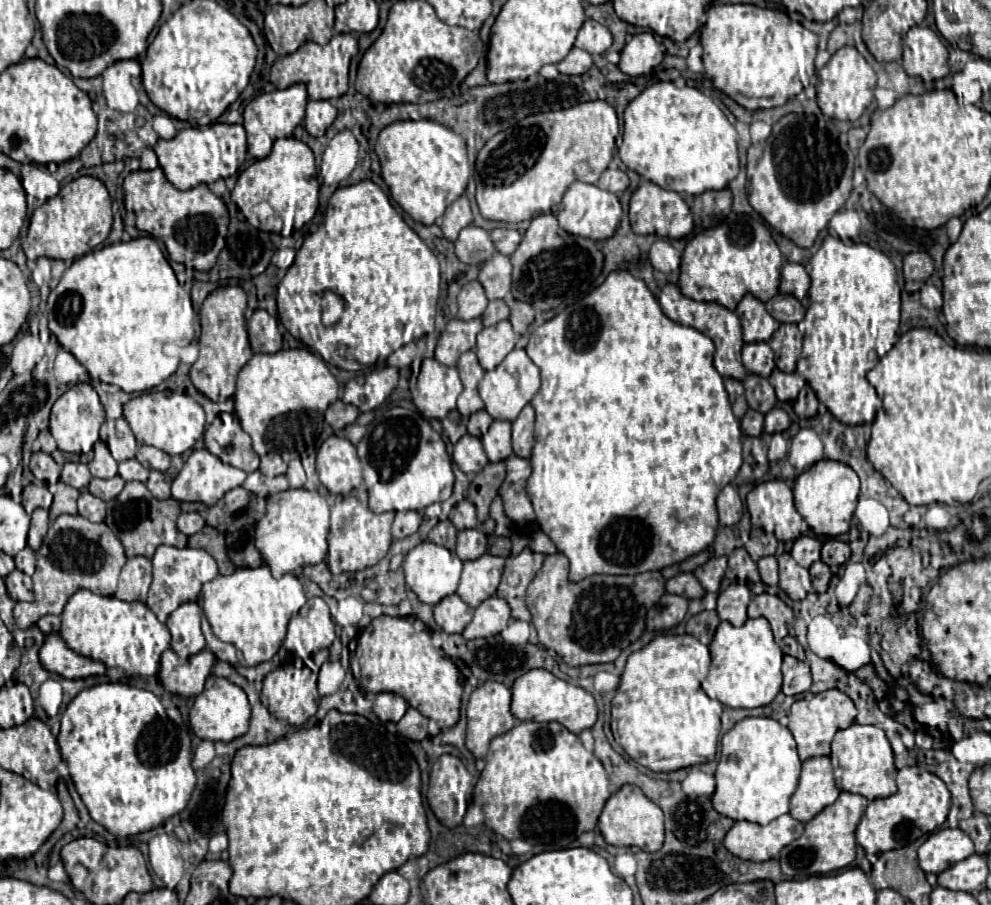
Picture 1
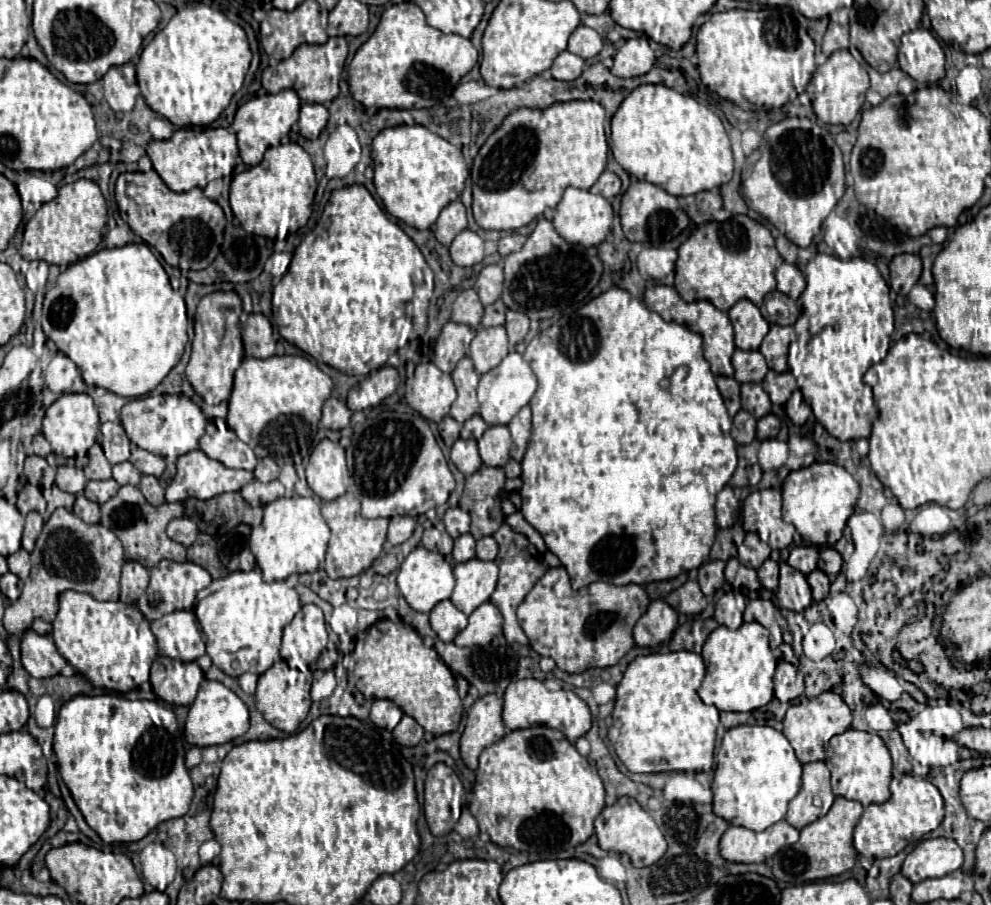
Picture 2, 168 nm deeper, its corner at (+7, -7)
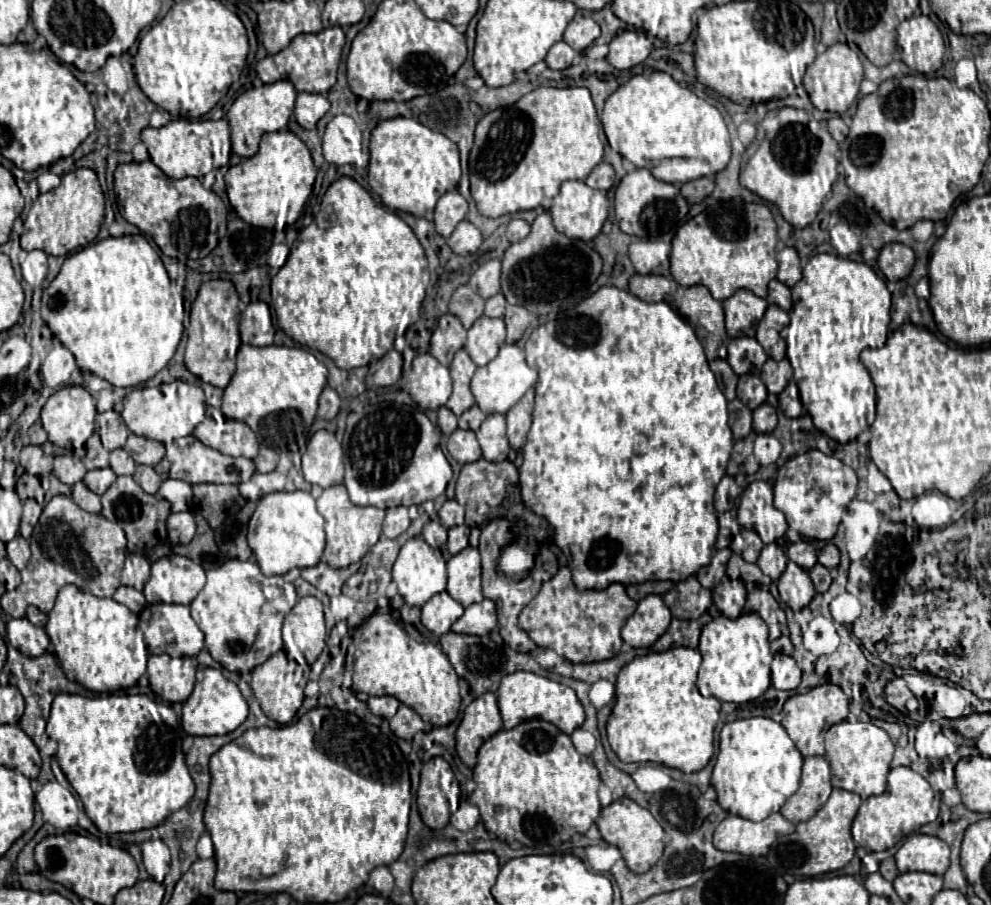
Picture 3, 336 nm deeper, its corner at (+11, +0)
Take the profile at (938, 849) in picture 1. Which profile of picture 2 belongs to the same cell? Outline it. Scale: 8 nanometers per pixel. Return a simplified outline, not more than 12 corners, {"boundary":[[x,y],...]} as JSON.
{"boundary":[[927,838],[905,858],[913,884],[963,866],[955,840]]}

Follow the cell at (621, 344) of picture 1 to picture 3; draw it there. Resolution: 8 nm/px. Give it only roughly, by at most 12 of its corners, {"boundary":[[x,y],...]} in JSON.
{"boundary":[[605,285],[525,343],[521,499],[577,589],[709,565],[703,345]]}

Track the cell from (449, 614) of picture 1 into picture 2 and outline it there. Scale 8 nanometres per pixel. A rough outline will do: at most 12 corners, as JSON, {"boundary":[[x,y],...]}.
{"boundary":[[451,600],[431,612],[431,628],[443,642],[467,626]]}

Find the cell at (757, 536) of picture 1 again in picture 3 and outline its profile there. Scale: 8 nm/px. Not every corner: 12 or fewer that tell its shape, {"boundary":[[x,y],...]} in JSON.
{"boundary":[[742,529],[730,549],[756,563],[763,541],[755,531]]}

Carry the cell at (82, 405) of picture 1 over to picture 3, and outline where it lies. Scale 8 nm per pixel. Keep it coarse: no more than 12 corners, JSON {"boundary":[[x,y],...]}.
{"boundary":[[85,387],[55,391],[41,411],[53,445],[83,451],[95,429]]}

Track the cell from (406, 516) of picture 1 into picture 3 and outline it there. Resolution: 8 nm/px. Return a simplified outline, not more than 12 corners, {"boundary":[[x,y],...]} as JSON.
{"boundary":[[407,507],[387,509],[385,537],[399,537],[409,527]]}

